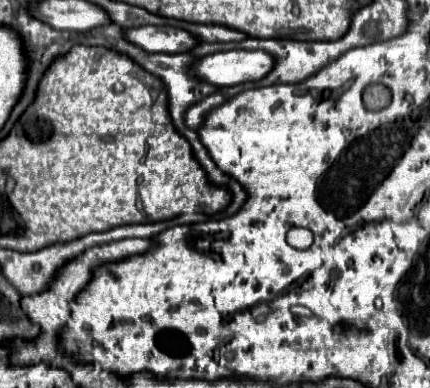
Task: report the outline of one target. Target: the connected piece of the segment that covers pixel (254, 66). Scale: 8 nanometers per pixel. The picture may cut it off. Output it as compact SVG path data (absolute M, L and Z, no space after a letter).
M230 50L200 58L194 64L192 74L204 82L208 80L210 84L222 88L262 80L268 72L272 72L272 68L274 56L268 56L268 52Z

